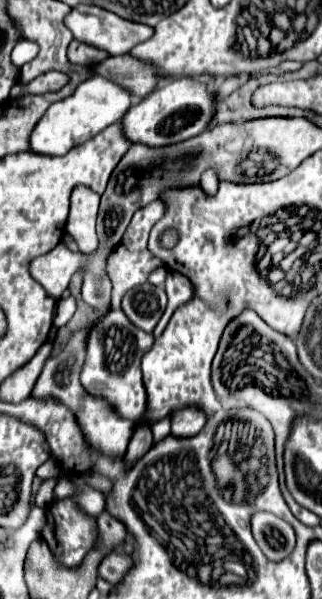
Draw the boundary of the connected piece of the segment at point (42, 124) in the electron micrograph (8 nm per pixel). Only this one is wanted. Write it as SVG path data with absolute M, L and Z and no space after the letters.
M95 75L87 81L83 81L75 89L73 95L53 103L47 109L47 113L39 119L39 123L35 125L35 129L29 137L29 151L41 153L41 155L53 155L53 157L67 155L73 147L95 137L105 127L119 123L129 107L131 107L129 91L125 91L123 87L119 87L117 83L113 83L101 75Z

